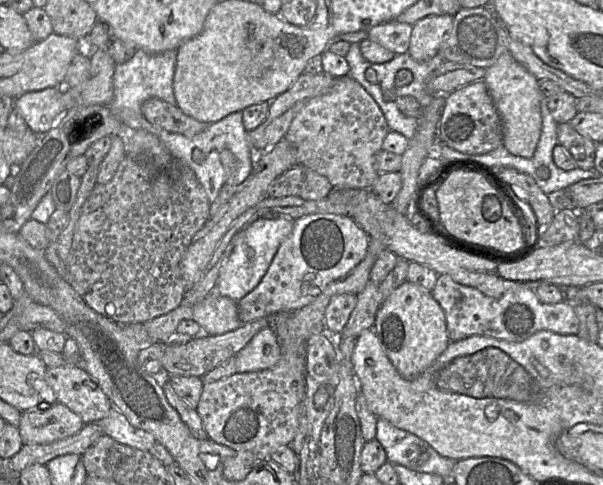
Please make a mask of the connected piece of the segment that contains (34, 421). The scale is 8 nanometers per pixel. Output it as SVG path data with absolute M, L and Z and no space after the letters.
M41 403L21 413L18 430L23 445L49 444L77 434L84 425L81 417L62 403Z

